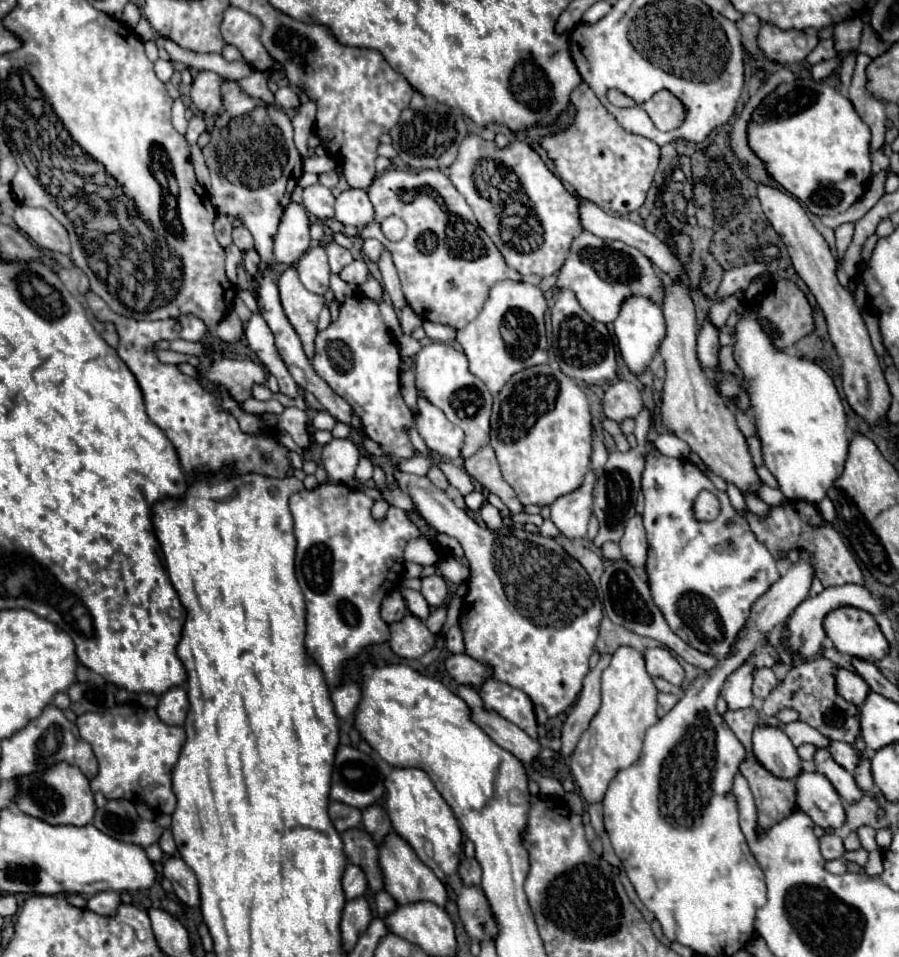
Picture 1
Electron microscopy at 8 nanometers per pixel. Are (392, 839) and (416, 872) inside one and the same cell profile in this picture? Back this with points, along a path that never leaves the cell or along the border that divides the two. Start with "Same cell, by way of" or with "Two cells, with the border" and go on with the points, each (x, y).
Same cell, by way of (416, 871)

